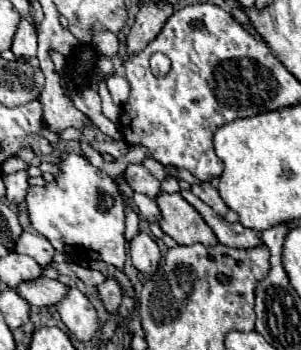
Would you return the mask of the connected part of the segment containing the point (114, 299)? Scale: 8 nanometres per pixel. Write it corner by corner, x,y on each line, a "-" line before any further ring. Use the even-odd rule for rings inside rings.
107,279
107,281
105,281
103,285
99,285
97,289
99,289
99,297
101,297
101,303
103,303
105,311
107,311
109,315
115,315
115,313
119,311
121,299
123,299
123,295
121,295
121,289
119,289
117,281
113,281
113,279

